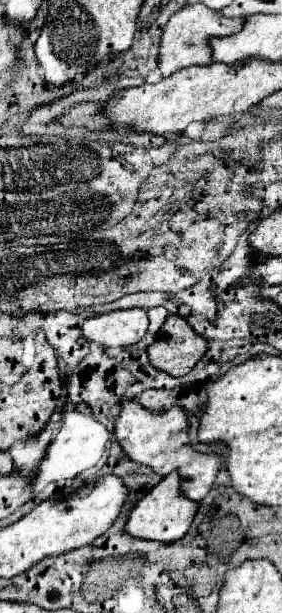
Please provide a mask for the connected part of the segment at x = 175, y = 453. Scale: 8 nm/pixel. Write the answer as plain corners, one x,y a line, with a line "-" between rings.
127,400
121,404
121,414
115,424
115,440
129,460
149,466
159,476
167,476
177,470
181,476
181,492
189,500
201,502
213,486
221,458
217,454
197,454
189,444
187,426
187,414
181,408
169,408
163,414
153,414
135,400

